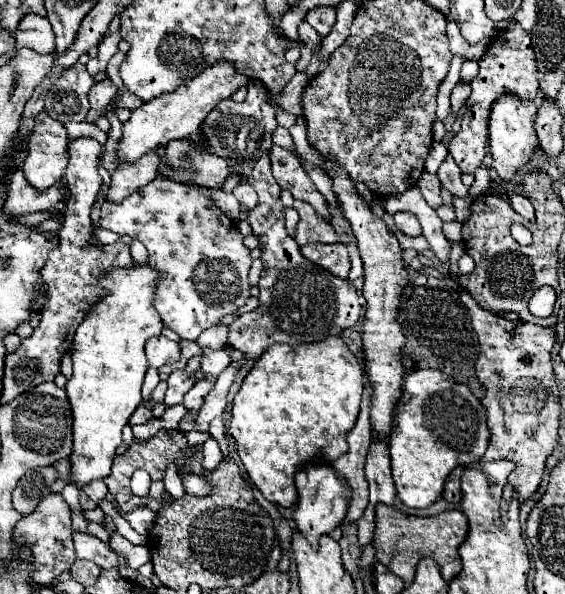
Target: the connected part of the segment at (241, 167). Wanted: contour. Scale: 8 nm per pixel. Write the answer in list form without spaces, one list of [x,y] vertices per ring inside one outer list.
[[[250,80],[246,100],[240,104],[230,98],[218,102],[216,108],[208,112],[206,124],[202,124],[200,134],[208,150],[222,156],[228,162],[230,172],[240,176],[250,176],[258,158],[272,148],[272,132],[276,126],[278,122],[276,122],[274,108],[266,100],[266,86],[260,84],[258,80]]]

